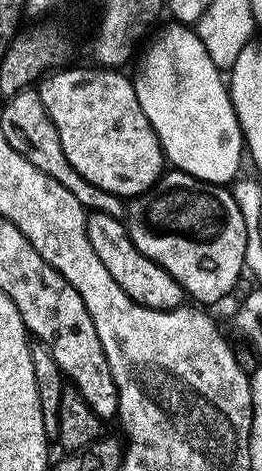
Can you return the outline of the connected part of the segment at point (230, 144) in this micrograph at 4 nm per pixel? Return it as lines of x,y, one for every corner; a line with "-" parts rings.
170,23
143,55
142,62
138,65
138,74
133,74
132,80
136,99
140,99
140,107
144,107
148,123
152,123
160,139
165,160
169,164
171,161
175,170
220,186
233,182
239,176
238,168
242,165
242,159
244,163
244,144
236,111
230,102
230,90
223,74
214,65
193,28
185,24

